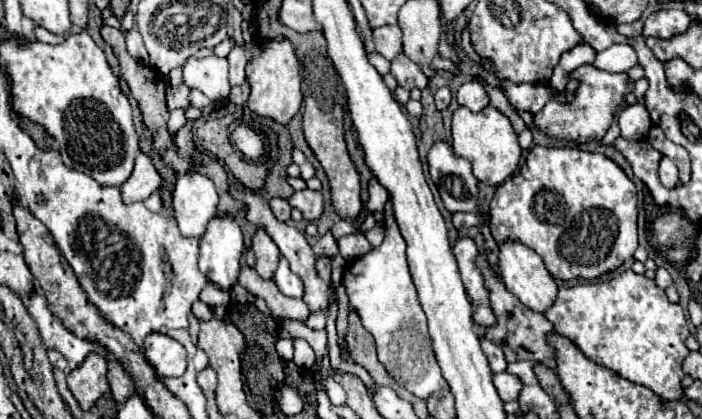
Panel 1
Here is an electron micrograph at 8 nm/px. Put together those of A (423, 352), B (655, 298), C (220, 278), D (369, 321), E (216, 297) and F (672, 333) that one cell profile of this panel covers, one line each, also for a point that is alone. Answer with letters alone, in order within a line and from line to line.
A D
B F
C
E

